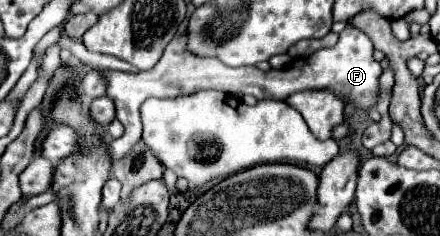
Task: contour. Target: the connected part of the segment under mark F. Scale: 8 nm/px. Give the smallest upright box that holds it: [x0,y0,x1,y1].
[102,25,382,161]

